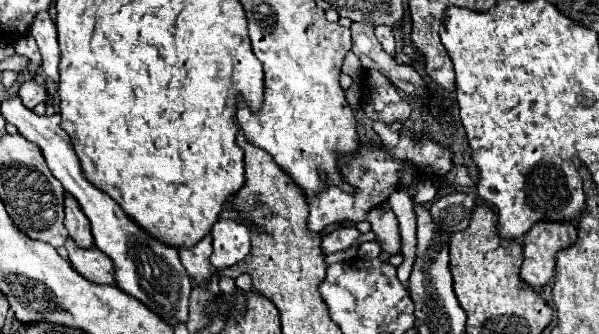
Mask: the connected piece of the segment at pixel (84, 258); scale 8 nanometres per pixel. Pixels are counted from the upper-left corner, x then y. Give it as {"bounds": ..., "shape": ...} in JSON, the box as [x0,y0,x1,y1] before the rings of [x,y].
{"bounds":[65,238,117,286],"shape":[[[71,238],[65,242],[65,248],[69,252],[69,262],[71,266],[81,272],[81,276],[85,276],[87,280],[95,282],[95,284],[109,284],[109,286],[117,286],[115,282],[115,266],[111,262],[111,258],[103,252],[99,252],[99,248],[93,250],[79,250],[75,246],[75,242]]]}

